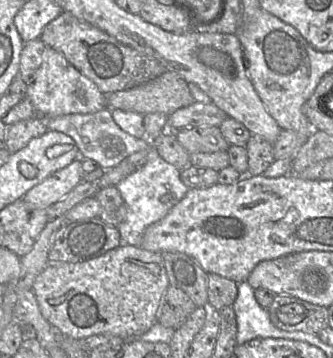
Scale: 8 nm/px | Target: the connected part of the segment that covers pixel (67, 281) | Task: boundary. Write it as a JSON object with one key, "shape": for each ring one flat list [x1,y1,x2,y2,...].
{"shape":[[122,244,89,260,49,263,36,277,32,290,53,328,80,340,100,334,133,338,145,333,157,322,168,287,161,253]]}

